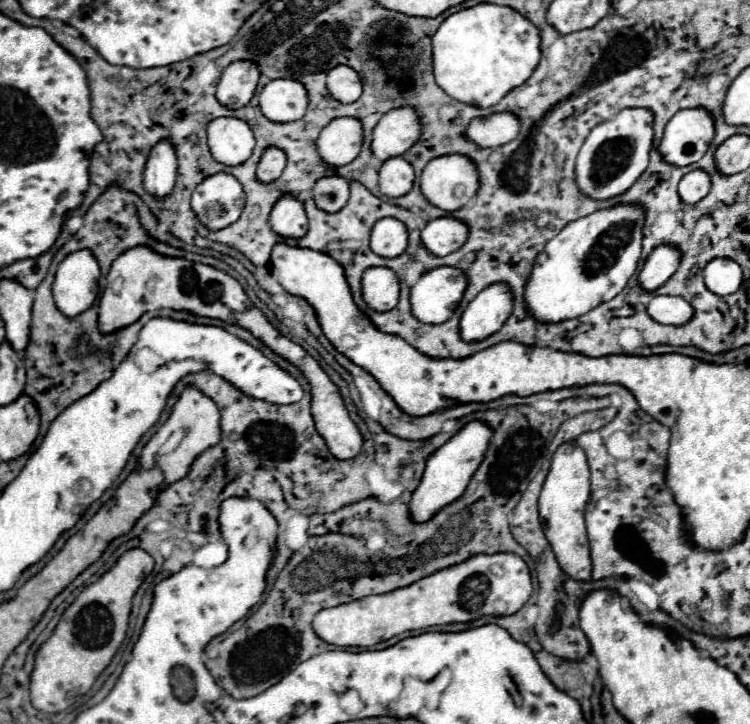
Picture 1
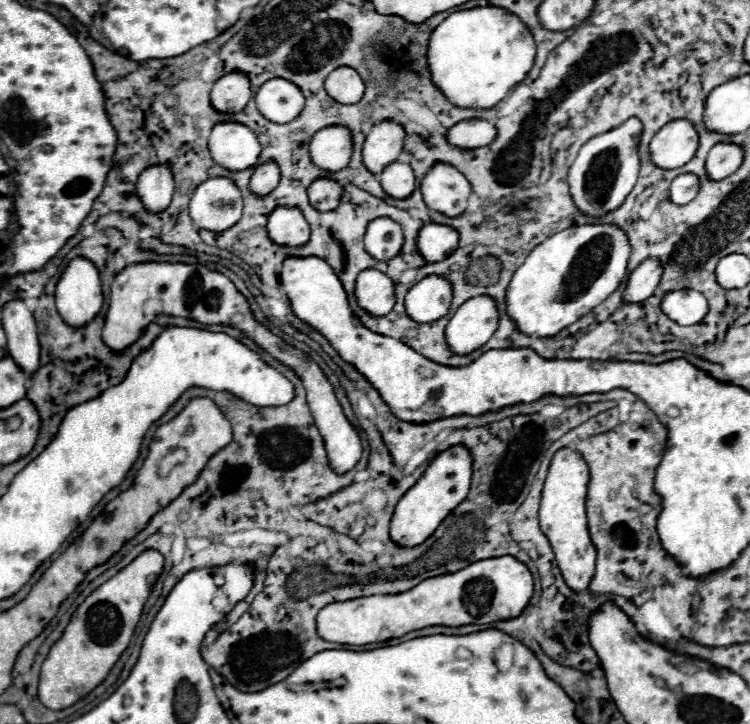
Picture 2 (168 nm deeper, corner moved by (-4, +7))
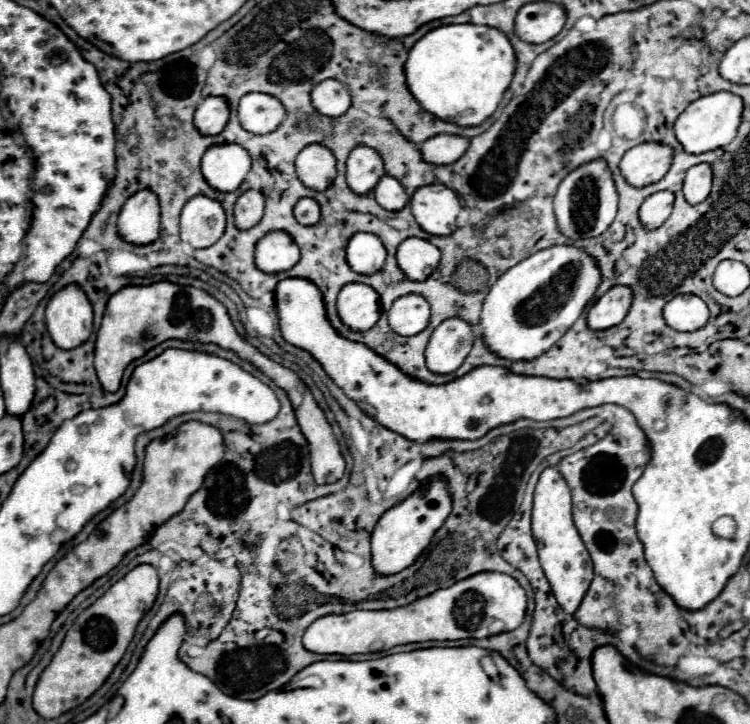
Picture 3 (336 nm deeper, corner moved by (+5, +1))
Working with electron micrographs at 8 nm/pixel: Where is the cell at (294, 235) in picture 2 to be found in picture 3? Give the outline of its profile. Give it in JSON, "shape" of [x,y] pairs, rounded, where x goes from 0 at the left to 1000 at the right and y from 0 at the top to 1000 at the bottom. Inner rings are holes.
{"shape":[[[379,318],[352,323],[341,337],[341,367],[349,376],[365,378],[389,370],[400,359],[400,343]]]}

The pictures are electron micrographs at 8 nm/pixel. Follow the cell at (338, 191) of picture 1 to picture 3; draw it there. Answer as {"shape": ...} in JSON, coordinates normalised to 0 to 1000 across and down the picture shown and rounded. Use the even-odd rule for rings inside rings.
{"shape":[[[400,273],[397,282],[392,285],[392,298],[400,309],[416,312],[427,304],[427,285],[419,273]]]}

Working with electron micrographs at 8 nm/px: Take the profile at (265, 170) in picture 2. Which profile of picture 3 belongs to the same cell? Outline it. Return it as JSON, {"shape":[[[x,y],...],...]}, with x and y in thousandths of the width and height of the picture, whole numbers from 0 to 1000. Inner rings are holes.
{"shape":[[[328,262],[320,268],[315,276],[312,298],[315,298],[315,312],[317,315],[336,315],[339,309],[347,307],[352,296],[352,268],[349,262]]]}

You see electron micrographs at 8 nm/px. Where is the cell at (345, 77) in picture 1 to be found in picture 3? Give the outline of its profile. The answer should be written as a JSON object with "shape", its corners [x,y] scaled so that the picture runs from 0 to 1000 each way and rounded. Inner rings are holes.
{"shape":[[[445,108],[421,116],[416,124],[416,146],[432,160],[443,163],[456,160],[467,149],[467,141],[469,141],[467,124],[453,110]]]}

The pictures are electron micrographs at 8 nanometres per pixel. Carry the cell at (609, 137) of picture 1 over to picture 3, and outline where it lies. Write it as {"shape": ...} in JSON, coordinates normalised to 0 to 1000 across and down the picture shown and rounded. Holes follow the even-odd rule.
{"shape":[[[805,218],[779,224],[763,238],[757,238],[757,243],[747,251],[739,271],[744,318],[763,331],[803,323],[819,307],[821,287],[824,287],[824,265],[816,246],[816,235],[811,232],[811,224]]]}

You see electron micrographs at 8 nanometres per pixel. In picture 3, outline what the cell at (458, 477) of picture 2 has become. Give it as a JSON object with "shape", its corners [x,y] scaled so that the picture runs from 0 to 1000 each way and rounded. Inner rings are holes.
{"shape":[[[579,657],[565,666],[539,693],[515,704],[496,735],[496,779],[504,793],[528,793],[544,785],[571,754],[576,738],[592,724],[592,715],[603,707],[603,685],[592,657]]]}

